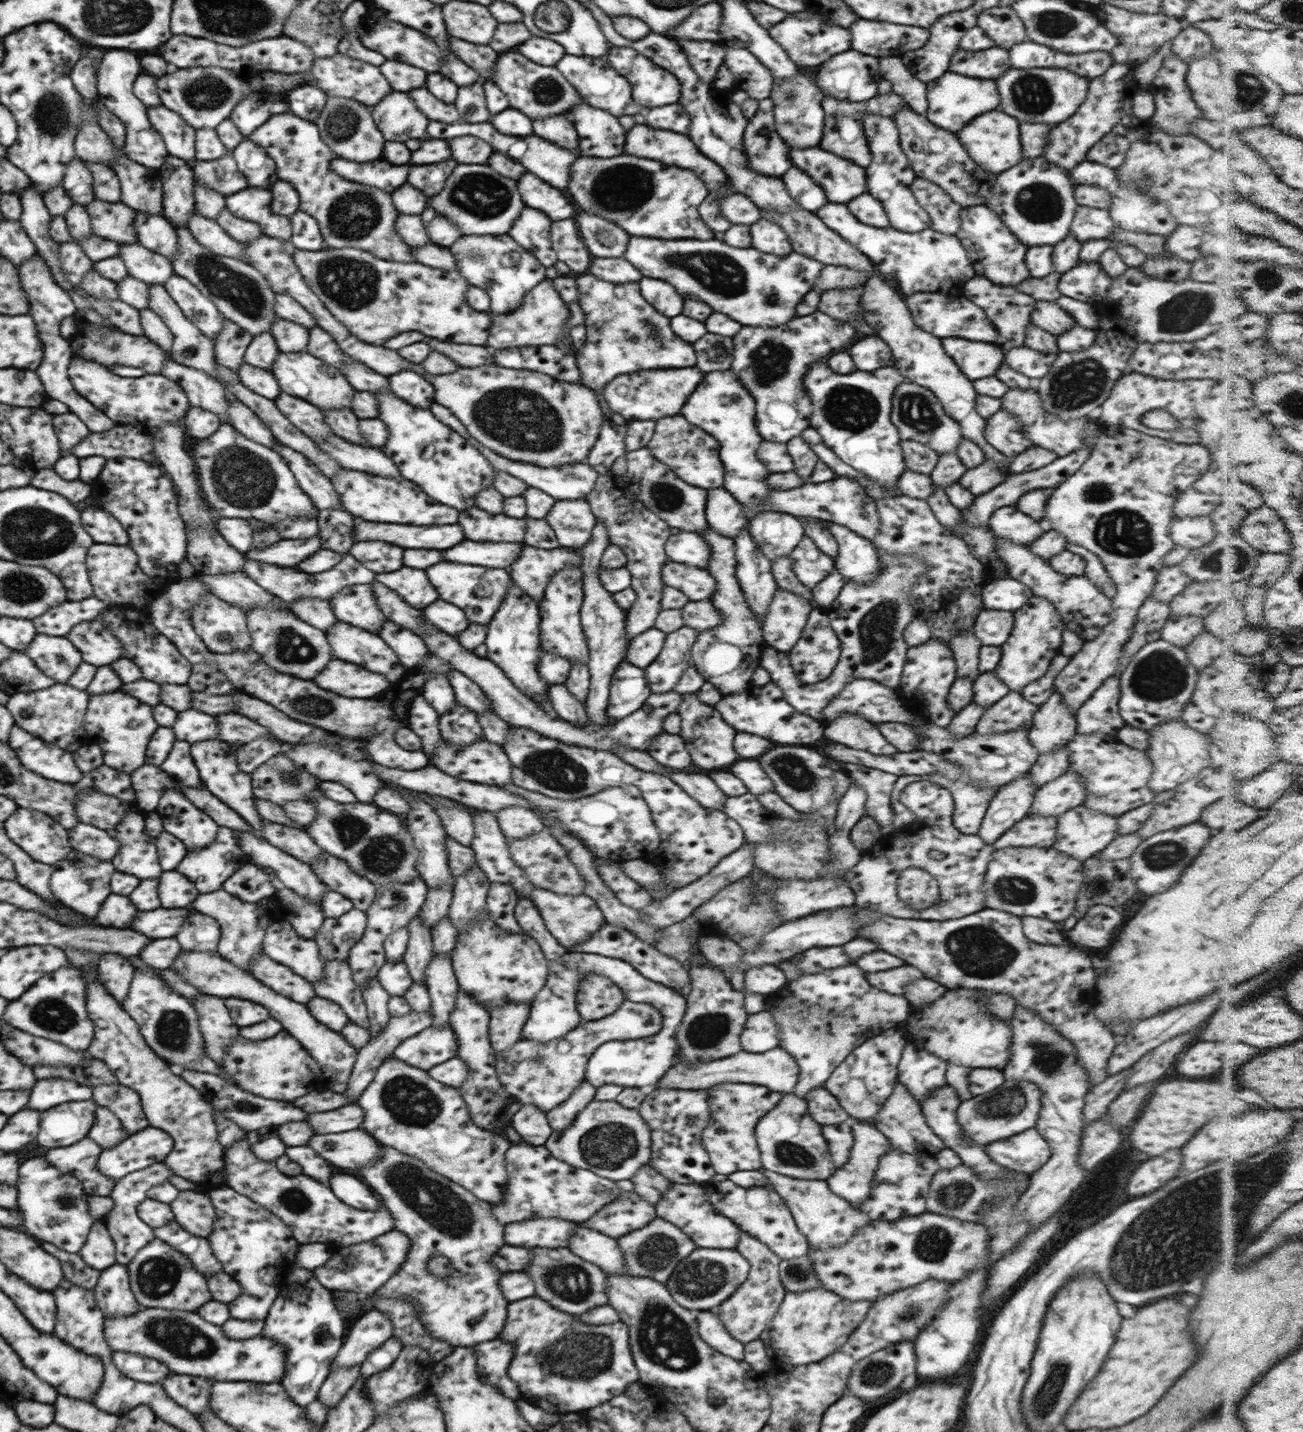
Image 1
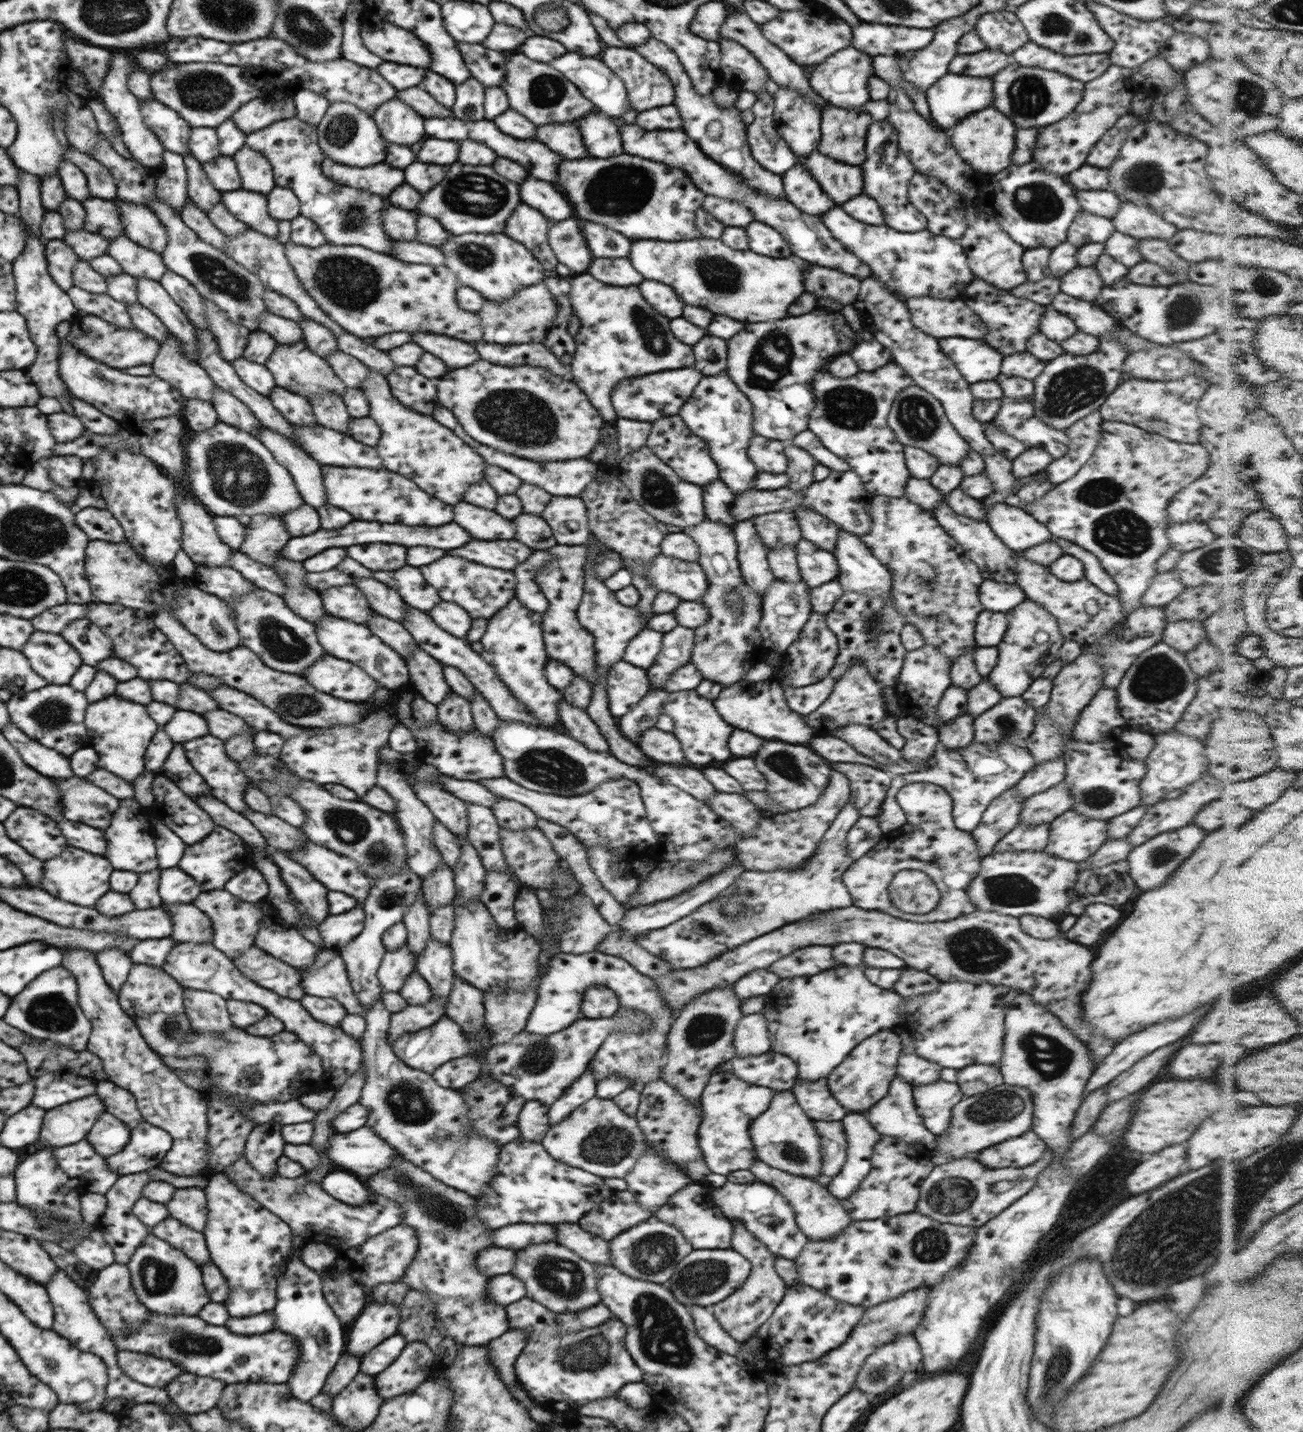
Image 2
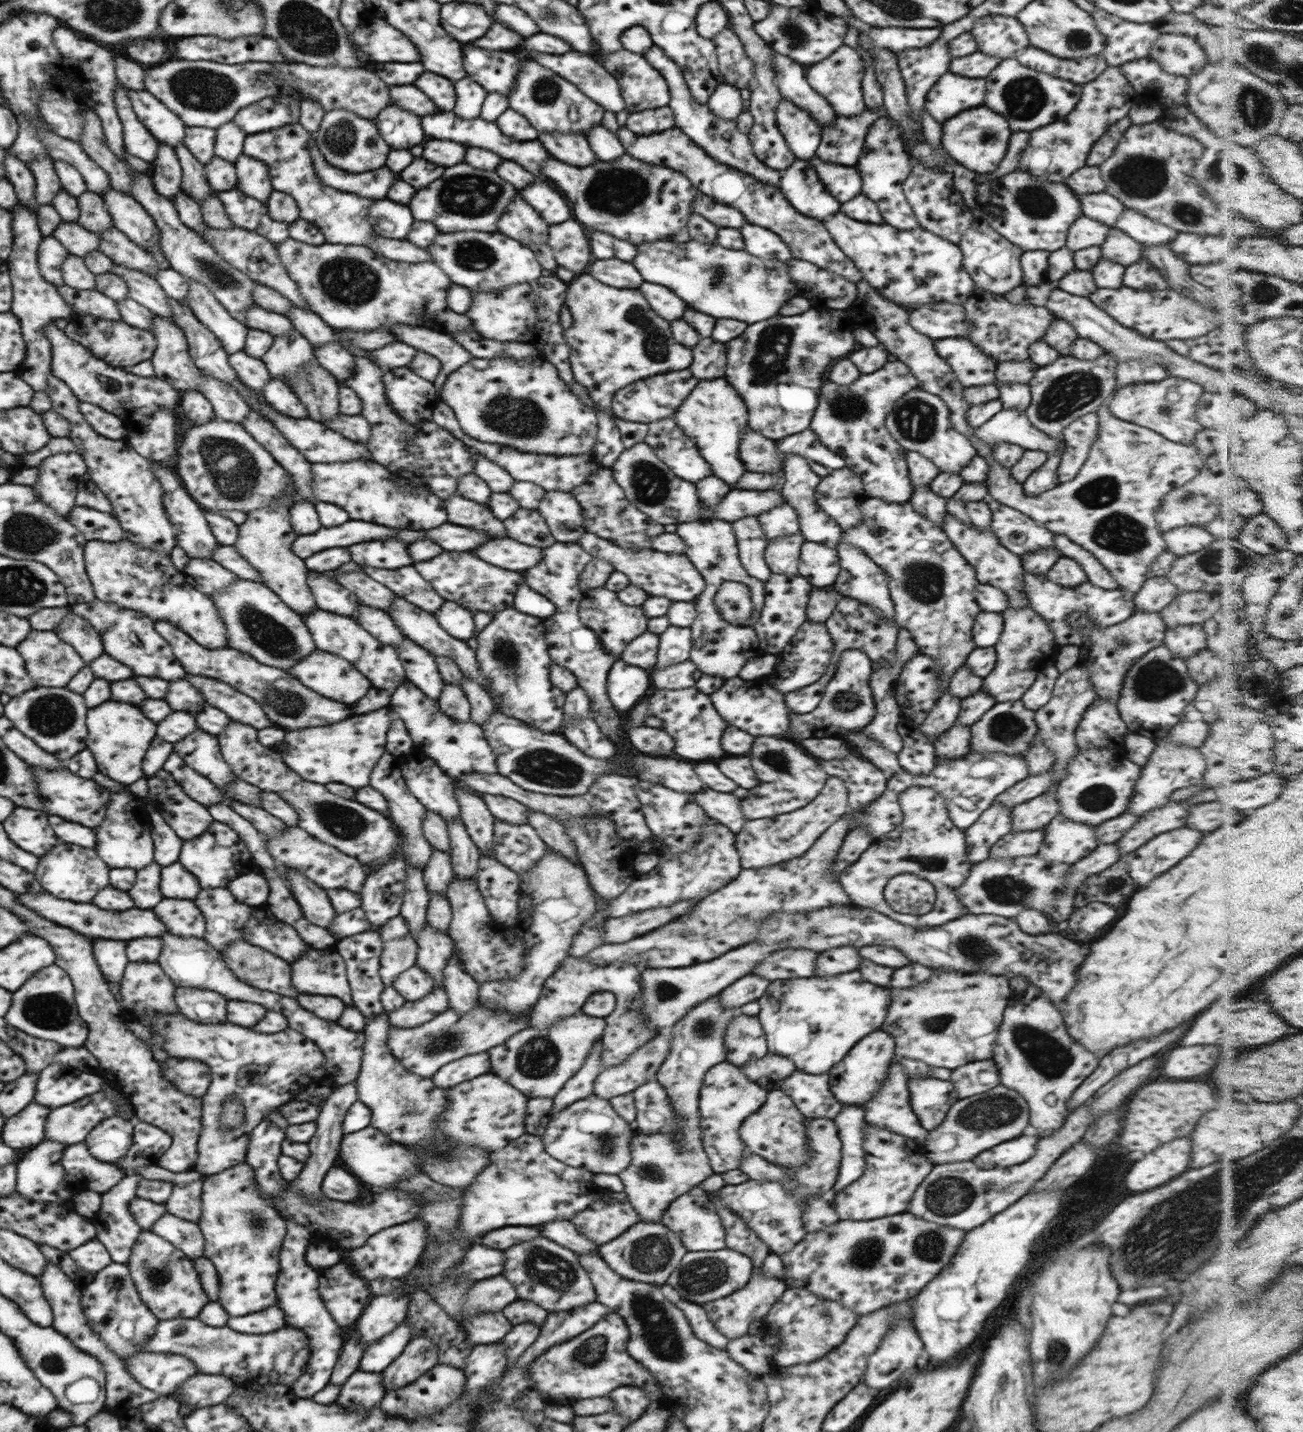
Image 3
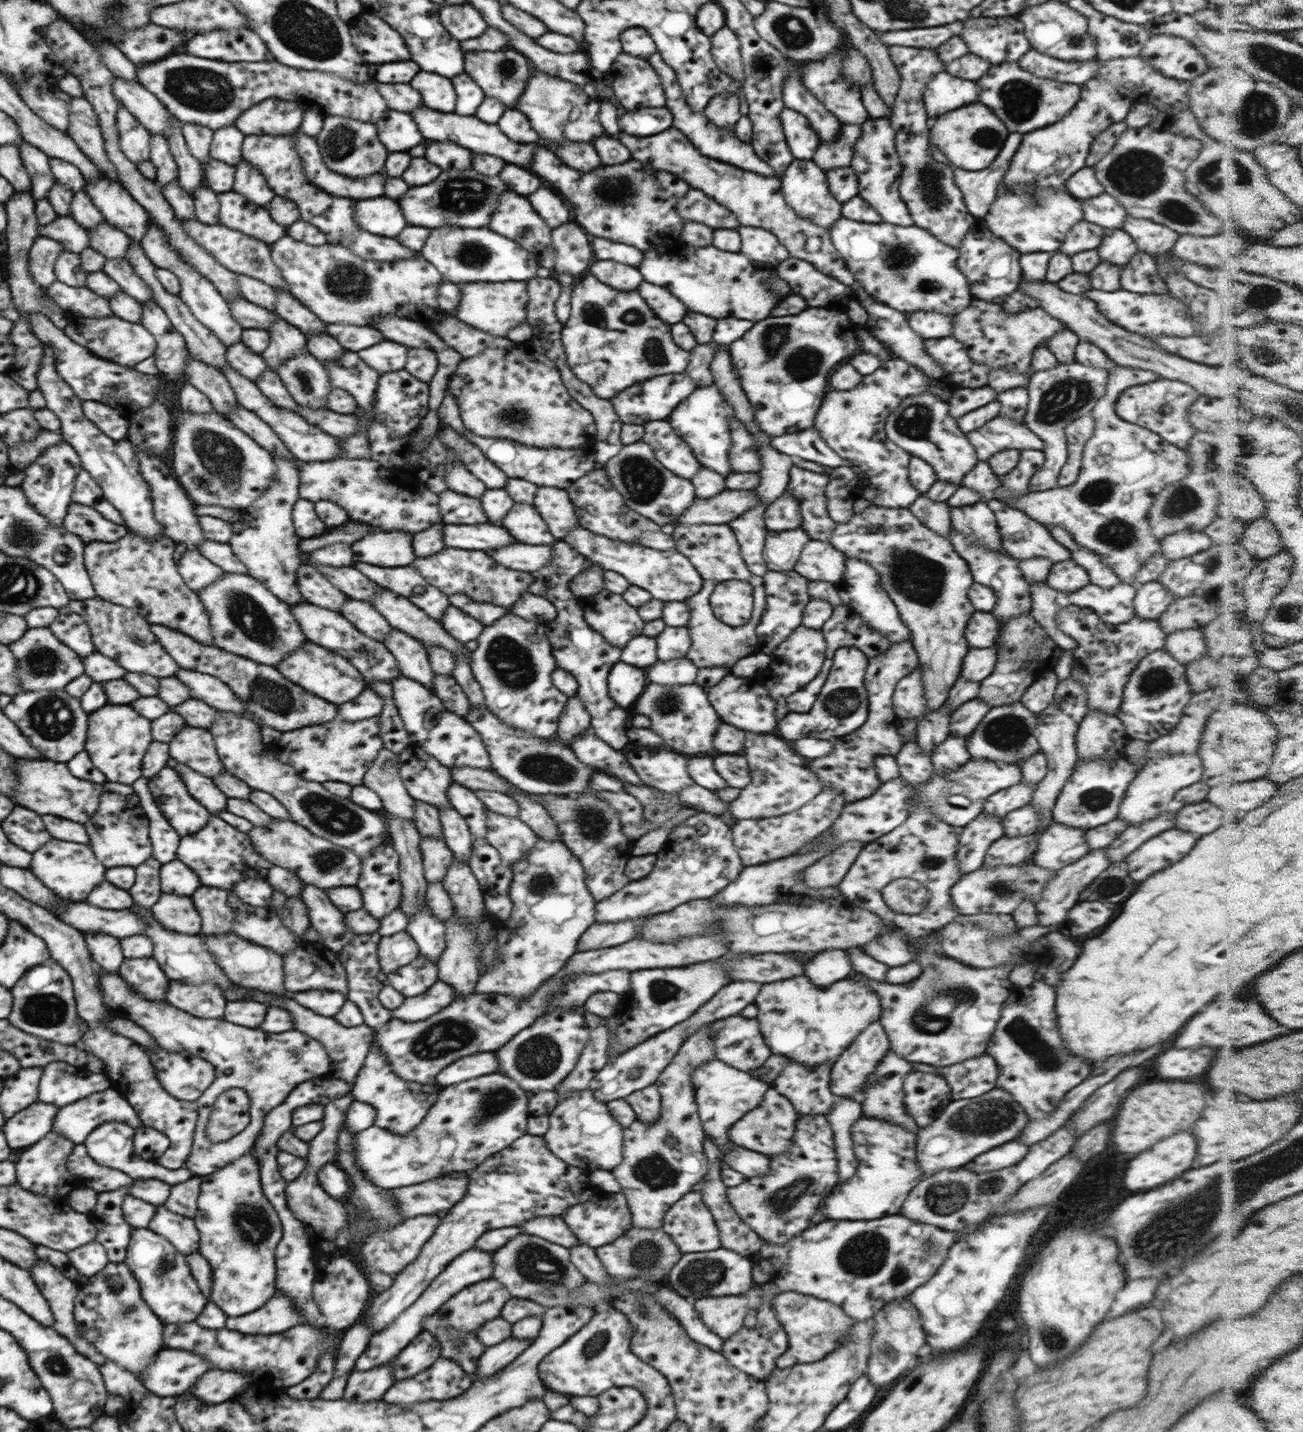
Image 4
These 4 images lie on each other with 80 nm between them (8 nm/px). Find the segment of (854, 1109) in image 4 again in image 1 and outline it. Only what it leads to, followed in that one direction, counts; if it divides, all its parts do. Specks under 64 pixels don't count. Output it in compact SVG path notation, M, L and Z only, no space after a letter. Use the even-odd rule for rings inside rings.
M848 1118L851 1124L851 1130L854 1137L854 1144L850 1149L849 1160L838 1170L830 1175L825 1181L829 1189L834 1193L847 1200L852 1205L858 1205L863 1200L869 1199L869 1192L872 1186L875 1170L879 1168L878 1160L890 1148L889 1140L884 1133L879 1132L871 1124L862 1124L852 1118Z

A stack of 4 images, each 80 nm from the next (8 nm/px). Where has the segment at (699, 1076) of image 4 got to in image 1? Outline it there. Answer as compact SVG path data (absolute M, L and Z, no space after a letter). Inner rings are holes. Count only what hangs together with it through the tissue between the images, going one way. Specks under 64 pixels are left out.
M733 1082L715 1084L707 1089L707 1093L712 1116L710 1126L702 1132L702 1146L709 1154L714 1171L729 1175L738 1171L758 1171L763 1168L754 1128L761 1116L778 1106L783 1094L757 1084Z

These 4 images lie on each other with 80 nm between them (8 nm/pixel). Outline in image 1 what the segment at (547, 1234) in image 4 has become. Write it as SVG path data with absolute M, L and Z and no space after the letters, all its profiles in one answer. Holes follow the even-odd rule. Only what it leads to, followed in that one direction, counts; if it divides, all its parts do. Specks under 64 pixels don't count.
M578 1227L578 1232L570 1238L569 1249L584 1260L599 1266L606 1274L627 1274L624 1259L618 1240L608 1237L600 1232Z

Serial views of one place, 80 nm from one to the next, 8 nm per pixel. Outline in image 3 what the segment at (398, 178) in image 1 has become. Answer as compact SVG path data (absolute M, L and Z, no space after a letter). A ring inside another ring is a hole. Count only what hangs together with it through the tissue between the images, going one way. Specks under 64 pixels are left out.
M314 139L308 140L308 149L310 149L314 171L322 185L340 192L350 192L372 200L386 199L394 180L398 180L398 174L394 174L386 166L362 173L350 173L335 168L326 163Z

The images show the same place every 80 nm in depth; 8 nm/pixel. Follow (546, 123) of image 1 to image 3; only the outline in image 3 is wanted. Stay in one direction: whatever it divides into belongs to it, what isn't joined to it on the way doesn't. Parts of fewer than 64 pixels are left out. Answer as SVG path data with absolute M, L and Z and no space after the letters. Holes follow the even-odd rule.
M542 132L539 133L537 140L542 142L546 151L554 159L561 160L561 162L578 167L586 167L598 162L587 138L582 134Z

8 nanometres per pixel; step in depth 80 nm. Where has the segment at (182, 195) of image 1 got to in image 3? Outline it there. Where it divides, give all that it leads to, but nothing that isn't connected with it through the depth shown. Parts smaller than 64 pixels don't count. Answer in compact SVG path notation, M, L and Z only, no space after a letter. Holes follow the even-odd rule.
M158 141L158 154L153 162L150 178L152 186L158 194L168 200L174 200L178 192L182 192L182 166L173 148Z

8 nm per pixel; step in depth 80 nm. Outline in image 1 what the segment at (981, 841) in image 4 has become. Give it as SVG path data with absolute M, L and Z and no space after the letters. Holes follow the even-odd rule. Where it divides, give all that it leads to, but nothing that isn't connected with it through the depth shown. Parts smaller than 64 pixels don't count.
M1027 774L1000 788L989 802L977 835L986 843L994 844L1031 810L1035 792L1040 788Z

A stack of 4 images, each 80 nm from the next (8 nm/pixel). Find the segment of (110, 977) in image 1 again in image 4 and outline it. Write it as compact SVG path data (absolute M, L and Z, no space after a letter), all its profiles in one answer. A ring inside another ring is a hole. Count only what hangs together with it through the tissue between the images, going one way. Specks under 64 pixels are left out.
M83 933L86 946L97 967L109 973L118 973L124 955L120 941L104 933Z

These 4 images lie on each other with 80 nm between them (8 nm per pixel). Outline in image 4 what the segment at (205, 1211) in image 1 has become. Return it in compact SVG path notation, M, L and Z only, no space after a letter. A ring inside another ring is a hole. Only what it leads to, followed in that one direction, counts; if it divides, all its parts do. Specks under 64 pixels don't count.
M194 1177L184 1183L171 1185L168 1198L163 1205L170 1209L170 1212L193 1219L198 1212L197 1198L202 1182L202 1177Z

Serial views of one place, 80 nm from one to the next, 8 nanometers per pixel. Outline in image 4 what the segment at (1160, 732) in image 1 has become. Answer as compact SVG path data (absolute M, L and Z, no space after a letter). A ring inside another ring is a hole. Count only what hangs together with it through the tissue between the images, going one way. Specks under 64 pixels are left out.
M1174 754L1174 756L1158 757L1147 762L1146 766L1137 771L1134 780L1130 781L1129 787L1124 791L1122 802L1119 804L1117 819L1123 820L1128 826L1136 826L1151 818L1160 816L1158 812L1166 812L1166 806L1170 800L1174 800L1174 794L1180 788L1186 788L1200 780L1204 772L1201 758L1196 754Z

